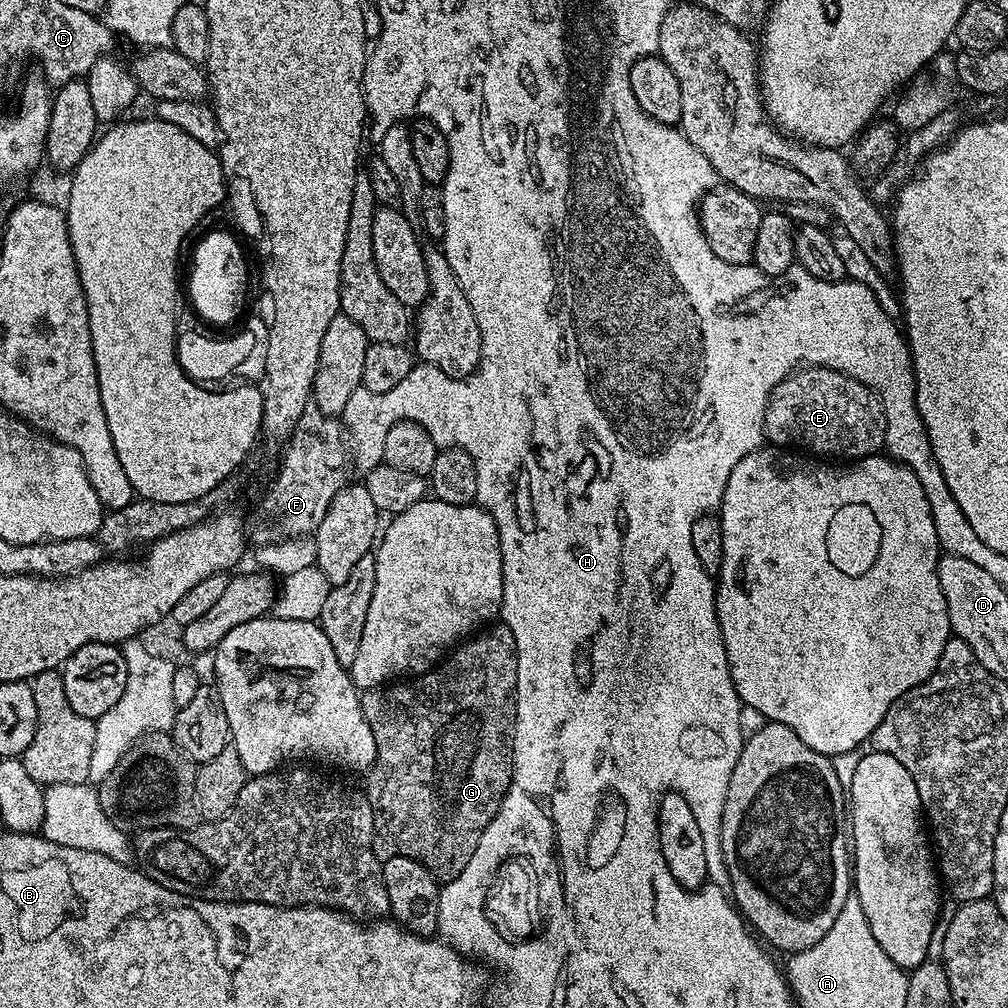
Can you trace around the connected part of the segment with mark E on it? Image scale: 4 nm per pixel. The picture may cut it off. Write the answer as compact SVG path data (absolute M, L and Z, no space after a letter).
M801 366L770 394L764 435L772 446L791 446L816 458L851 462L877 455L888 440L888 427L884 403L871 388L838 370Z

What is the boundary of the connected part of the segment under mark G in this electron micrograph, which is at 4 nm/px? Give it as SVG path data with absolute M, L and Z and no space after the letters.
M502 622L493 623L484 631L455 645L451 655L431 672L405 679L403 682L389 682L381 687L360 692L362 714L370 726L370 734L374 734L374 746L376 747L376 760L366 772L366 777L368 776L366 795L374 814L372 848L376 852L376 857L382 862L395 856L414 858L414 862L422 862L422 866L426 866L426 870L430 870L430 874L438 882L453 880L466 866L466 862L470 862L470 854L474 854L474 846L478 846L478 838L482 838L482 830L486 830L486 826L490 826L512 781L512 725L516 698L514 634L510 634L510 630Z

